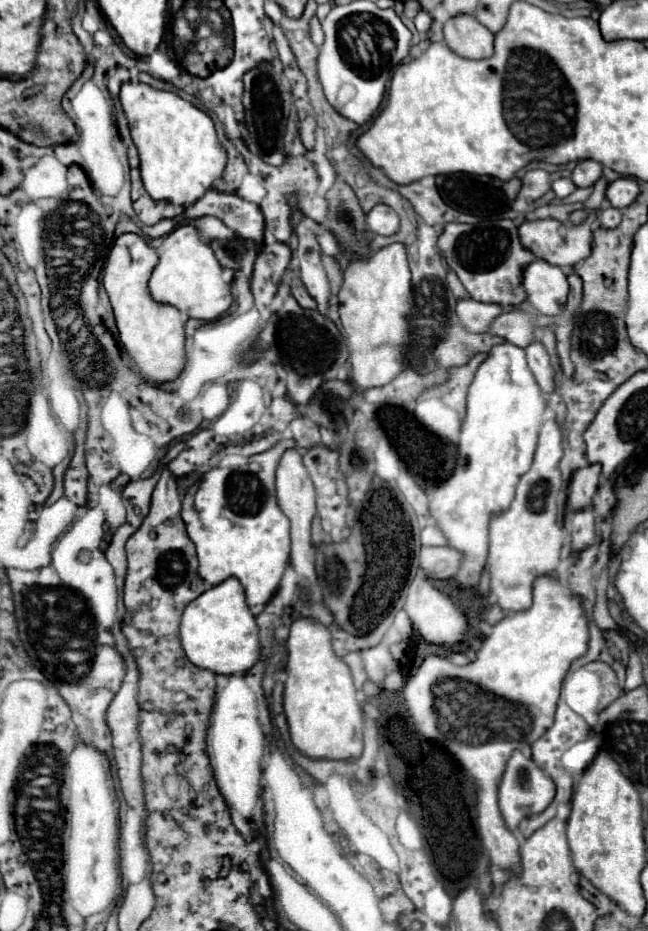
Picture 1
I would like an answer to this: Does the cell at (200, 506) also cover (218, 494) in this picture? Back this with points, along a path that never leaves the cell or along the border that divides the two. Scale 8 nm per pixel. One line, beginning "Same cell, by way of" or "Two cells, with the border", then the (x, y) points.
Same cell, by way of (200, 505), (206, 504)

